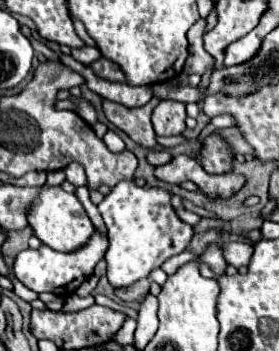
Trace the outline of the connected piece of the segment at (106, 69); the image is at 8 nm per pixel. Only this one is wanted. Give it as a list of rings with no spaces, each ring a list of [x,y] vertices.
[[[100,57],[100,59],[94,61],[90,67],[96,69],[98,77],[104,77],[104,79],[108,79],[108,81],[126,81],[126,75],[122,73],[122,69],[120,69],[116,63],[112,63],[110,59],[106,59],[106,57]]]

